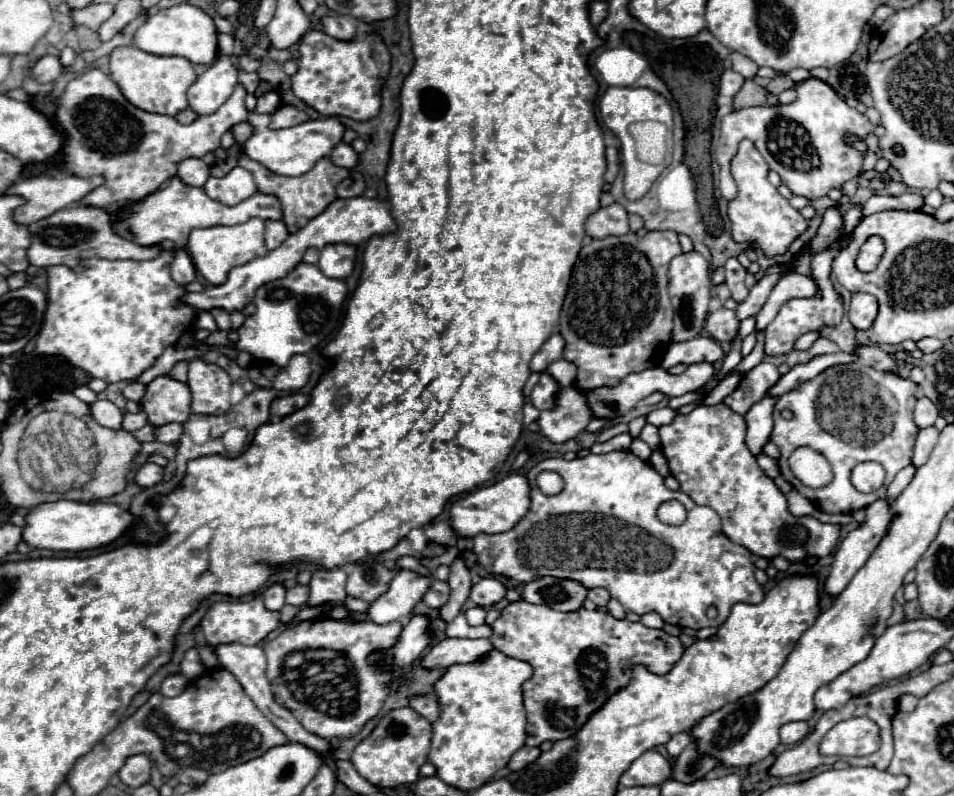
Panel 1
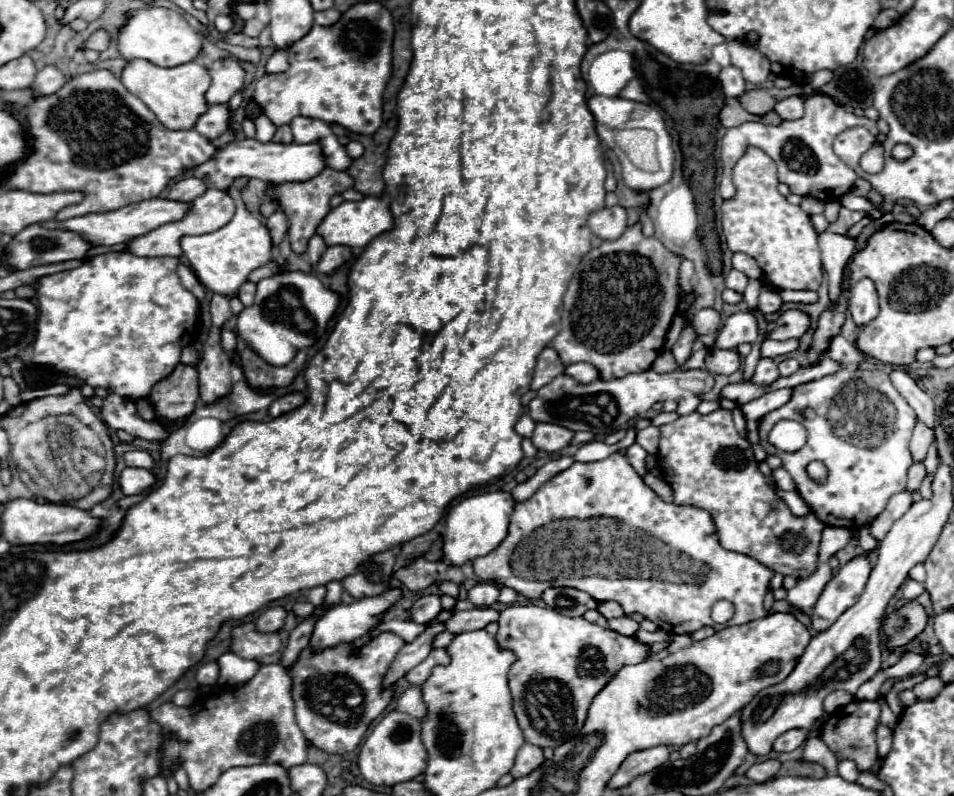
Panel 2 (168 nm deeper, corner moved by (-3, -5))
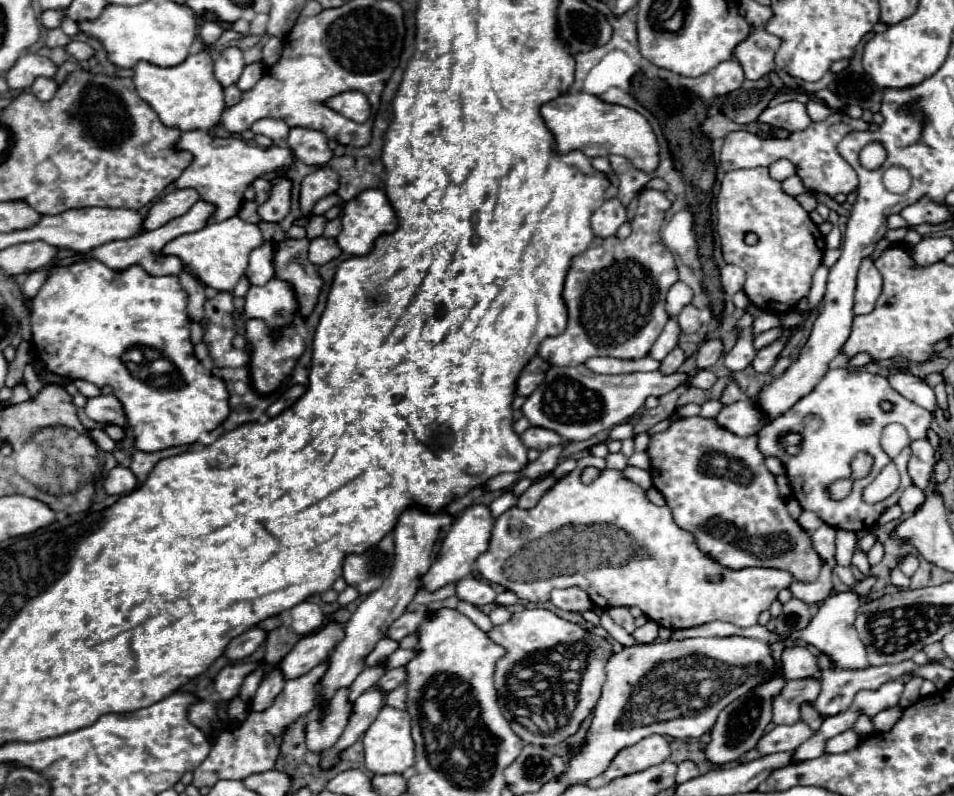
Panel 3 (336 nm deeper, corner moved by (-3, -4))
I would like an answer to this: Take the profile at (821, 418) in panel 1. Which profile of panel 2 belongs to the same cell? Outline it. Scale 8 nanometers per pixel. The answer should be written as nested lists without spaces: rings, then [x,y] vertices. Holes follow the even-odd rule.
[[[845,367],[837,373],[797,385],[793,397],[783,407],[765,415],[759,437],[767,453],[781,457],[799,495],[819,521],[857,531],[859,527],[869,525],[885,509],[891,495],[905,489],[907,469],[913,463],[909,441],[915,423],[915,411],[911,411],[911,405],[893,387],[887,373]],[[887,399],[891,399],[891,403],[887,403]],[[779,419],[795,419],[807,429],[805,447],[787,453],[775,449],[767,441],[769,431]],[[813,459],[823,461],[829,469],[829,477],[823,485],[817,485],[805,473],[805,465]]]

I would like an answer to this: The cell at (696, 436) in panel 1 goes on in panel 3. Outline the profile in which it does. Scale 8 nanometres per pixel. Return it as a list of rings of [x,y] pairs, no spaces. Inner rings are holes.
[[[693,416],[673,422],[665,432],[653,434],[647,454],[651,458],[653,486],[663,494],[667,506],[671,508],[675,524],[691,532],[695,544],[715,562],[731,570],[749,566],[779,568],[791,572],[799,582],[817,580],[821,570],[819,556],[811,546],[809,534],[803,532],[799,524],[789,516],[785,502],[779,496],[775,474],[769,472],[765,466],[765,456],[757,448],[757,434],[741,438],[721,428],[715,420]]]

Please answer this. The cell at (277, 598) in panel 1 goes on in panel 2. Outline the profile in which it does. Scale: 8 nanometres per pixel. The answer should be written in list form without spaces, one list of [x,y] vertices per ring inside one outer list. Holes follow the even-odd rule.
[[[269,607],[259,615],[259,619],[255,621],[255,627],[257,631],[263,631],[263,633],[279,631],[283,627],[285,617],[287,617],[287,611],[283,607]]]

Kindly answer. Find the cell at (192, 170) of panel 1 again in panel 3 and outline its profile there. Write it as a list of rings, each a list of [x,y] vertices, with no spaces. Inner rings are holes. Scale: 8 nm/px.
[[[191,188],[187,190],[173,190],[171,194],[163,196],[161,200],[157,200],[153,204],[153,208],[149,210],[147,218],[143,220],[143,230],[141,232],[149,232],[155,228],[161,228],[163,224],[171,222],[173,218],[179,218],[183,214],[189,212],[189,208],[199,200],[199,194]]]

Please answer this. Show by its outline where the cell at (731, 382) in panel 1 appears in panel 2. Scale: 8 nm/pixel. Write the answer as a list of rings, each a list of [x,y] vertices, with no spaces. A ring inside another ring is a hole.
[[[747,309],[747,311],[739,311],[725,319],[721,331],[717,333],[715,347],[735,349],[739,343],[755,345],[757,337],[759,337],[759,327],[757,327],[755,311]]]

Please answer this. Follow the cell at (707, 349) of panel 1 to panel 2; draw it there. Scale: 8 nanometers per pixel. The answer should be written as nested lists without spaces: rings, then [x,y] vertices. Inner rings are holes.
[[[709,349],[705,355],[705,367],[709,373],[721,373],[731,375],[739,369],[739,353],[729,349]]]

